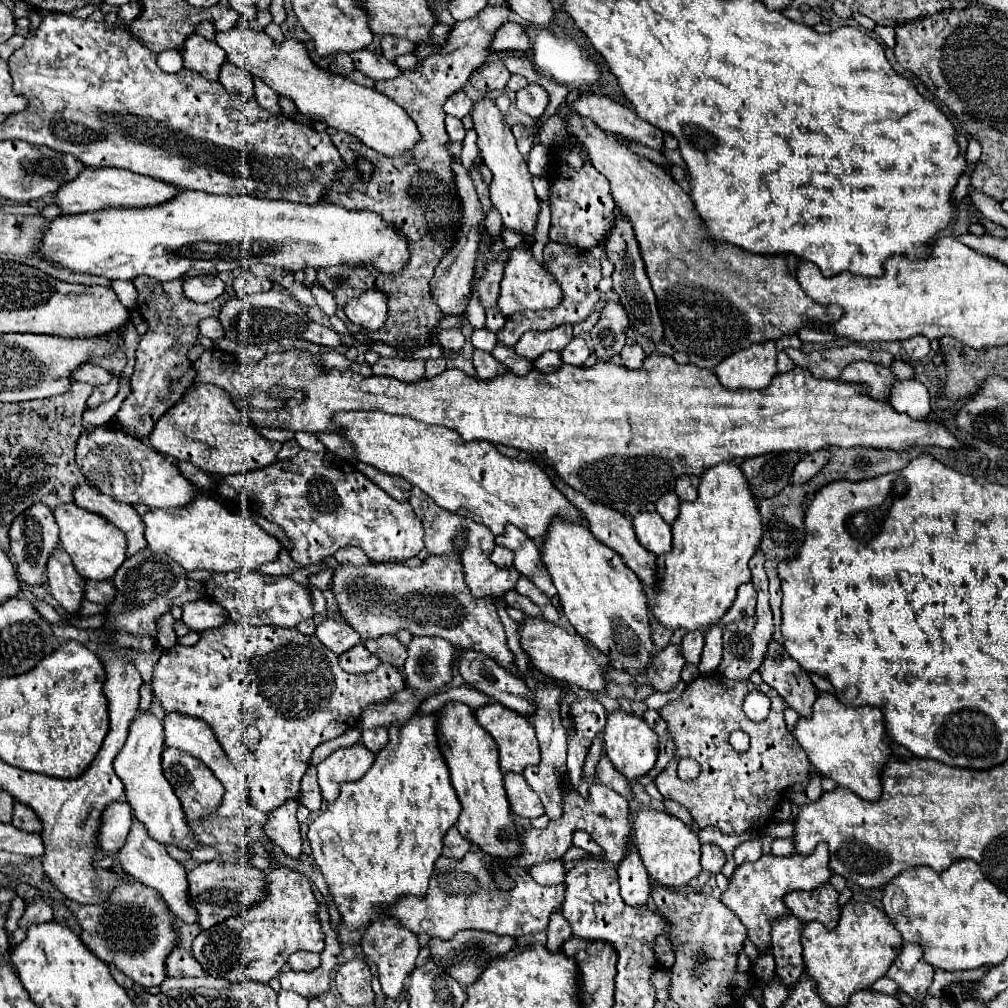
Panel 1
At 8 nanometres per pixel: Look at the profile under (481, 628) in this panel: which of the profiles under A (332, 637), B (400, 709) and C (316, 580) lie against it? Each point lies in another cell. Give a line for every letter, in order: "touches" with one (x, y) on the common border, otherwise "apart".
A: touches (352, 628)
B: touches (441, 637)
C: touches (331, 578)

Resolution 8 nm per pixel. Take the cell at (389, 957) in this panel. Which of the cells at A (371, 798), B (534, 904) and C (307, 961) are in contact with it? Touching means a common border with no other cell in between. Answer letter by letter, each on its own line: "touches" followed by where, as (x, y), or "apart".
A: touches (373, 920)
B: touches (401, 924)
C: apart

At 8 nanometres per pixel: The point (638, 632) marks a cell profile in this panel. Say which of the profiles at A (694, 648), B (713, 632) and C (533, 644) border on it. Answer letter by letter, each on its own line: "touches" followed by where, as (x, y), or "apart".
A: apart
B: apart
C: touches (594, 647)

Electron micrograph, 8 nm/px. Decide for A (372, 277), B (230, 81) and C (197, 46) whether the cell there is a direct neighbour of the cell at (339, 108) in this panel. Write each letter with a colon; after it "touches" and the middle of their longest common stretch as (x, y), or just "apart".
A: touches (375, 149)
B: touches (241, 68)
C: touches (221, 49)

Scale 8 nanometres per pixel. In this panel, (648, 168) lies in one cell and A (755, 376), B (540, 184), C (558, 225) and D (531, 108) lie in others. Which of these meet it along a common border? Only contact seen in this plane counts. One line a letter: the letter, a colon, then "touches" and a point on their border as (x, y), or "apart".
A: touches (742, 349)
B: apart
C: touches (605, 177)
D: apart

